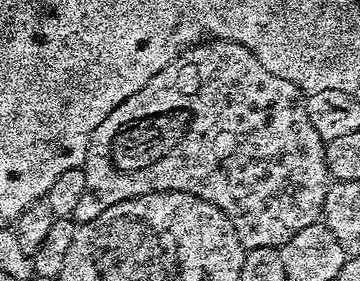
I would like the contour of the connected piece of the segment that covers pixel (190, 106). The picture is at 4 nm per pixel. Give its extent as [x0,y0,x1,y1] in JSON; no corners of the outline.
[73,32,332,249]

